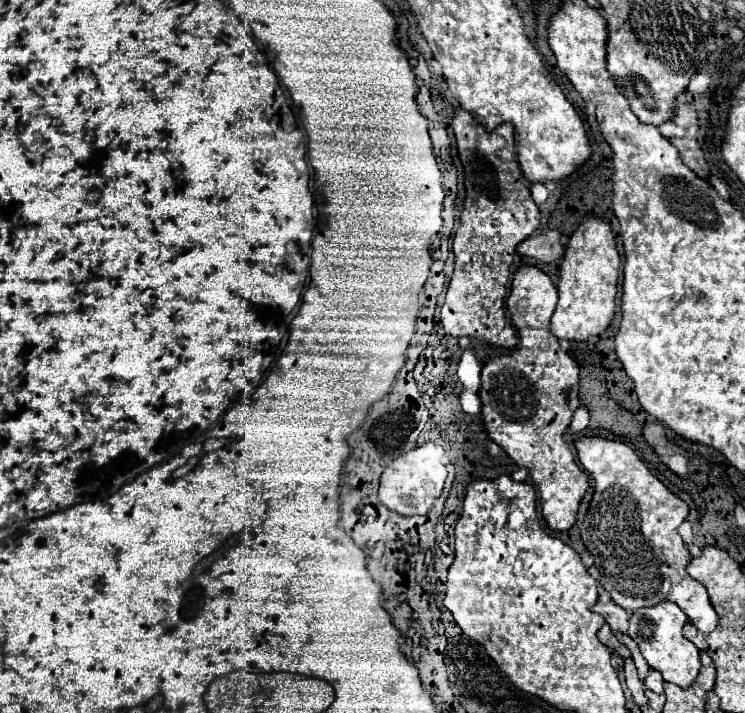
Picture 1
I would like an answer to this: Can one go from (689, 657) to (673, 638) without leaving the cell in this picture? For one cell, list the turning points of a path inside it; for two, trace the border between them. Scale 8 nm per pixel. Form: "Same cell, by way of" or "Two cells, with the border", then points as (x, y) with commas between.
Same cell, by way of (680, 648)

